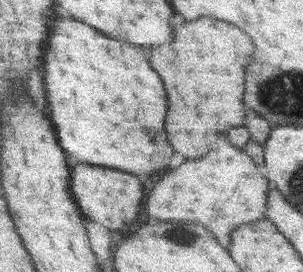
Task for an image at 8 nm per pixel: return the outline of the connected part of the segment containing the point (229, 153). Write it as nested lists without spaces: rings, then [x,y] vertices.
[[[221,136],[219,146],[215,150],[211,150],[205,158],[201,160],[191,160],[187,164],[183,164],[181,168],[171,170],[161,182],[159,186],[153,190],[153,196],[149,198],[149,212],[151,216],[167,222],[167,220],[193,220],[199,224],[209,226],[219,238],[223,246],[233,246],[233,232],[243,226],[243,224],[253,224],[259,222],[263,218],[268,217],[267,204],[269,204],[269,193],[274,186],[273,182],[259,172],[255,160],[241,148],[233,146],[229,138]]]

